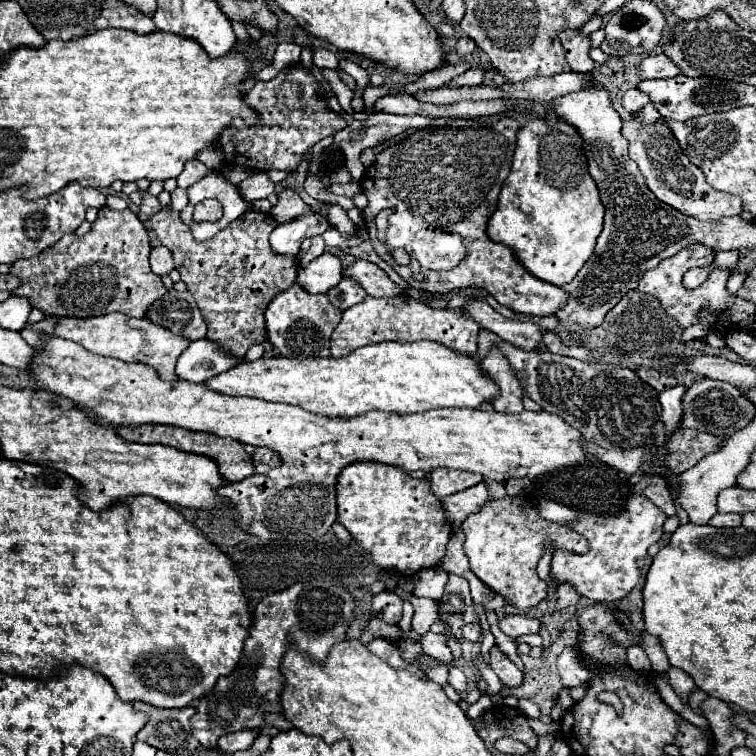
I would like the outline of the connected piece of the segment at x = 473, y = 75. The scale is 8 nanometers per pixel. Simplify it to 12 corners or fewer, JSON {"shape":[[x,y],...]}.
{"shape":[[470,68],[444,86],[478,86],[484,80],[482,68]]}

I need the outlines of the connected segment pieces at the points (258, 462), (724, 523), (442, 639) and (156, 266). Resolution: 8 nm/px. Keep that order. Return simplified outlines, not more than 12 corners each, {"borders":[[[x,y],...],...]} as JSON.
{"borders":[[[268,448],[252,454],[256,474],[280,466],[280,456]],[[716,514],[710,524],[732,528],[740,526],[742,514]],[[426,632],[422,648],[426,654],[450,664],[452,652],[444,634]],[[154,246],[150,266],[154,274],[168,276],[175,268],[172,252]]]}

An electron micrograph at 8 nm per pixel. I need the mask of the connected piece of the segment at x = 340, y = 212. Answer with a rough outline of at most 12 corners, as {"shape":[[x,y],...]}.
{"shape":[[338,204],[328,206],[328,222],[346,236],[356,232],[356,224]]}

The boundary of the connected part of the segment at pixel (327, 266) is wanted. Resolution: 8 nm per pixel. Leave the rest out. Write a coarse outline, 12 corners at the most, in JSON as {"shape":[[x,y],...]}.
{"shape":[[324,252],[298,268],[298,282],[324,294],[342,278],[342,262]]}

